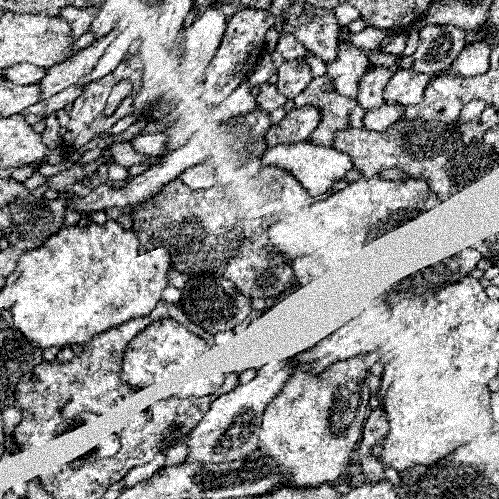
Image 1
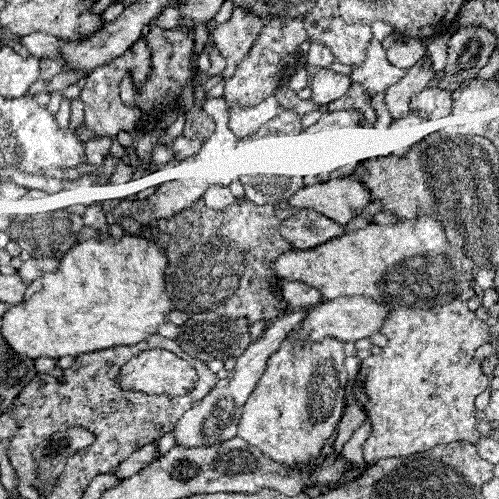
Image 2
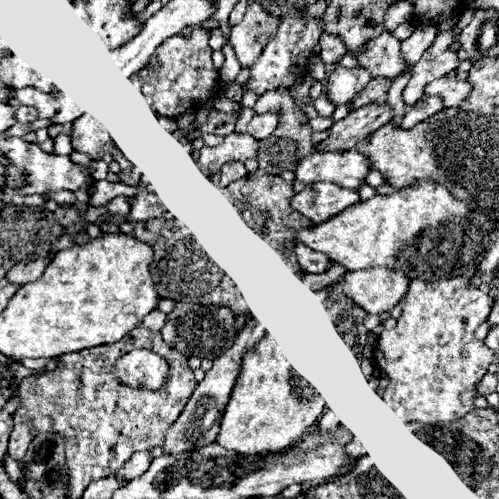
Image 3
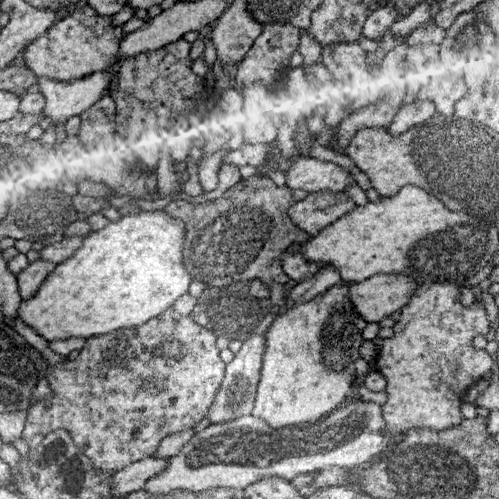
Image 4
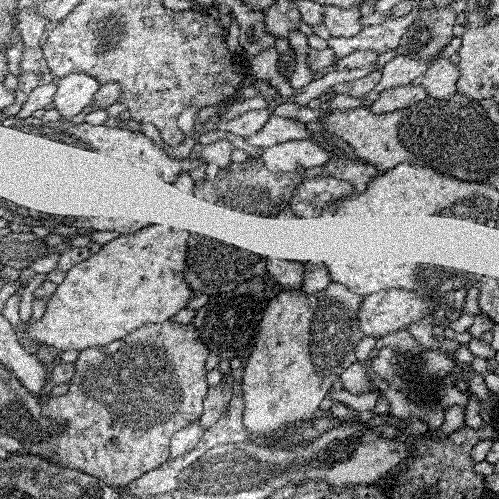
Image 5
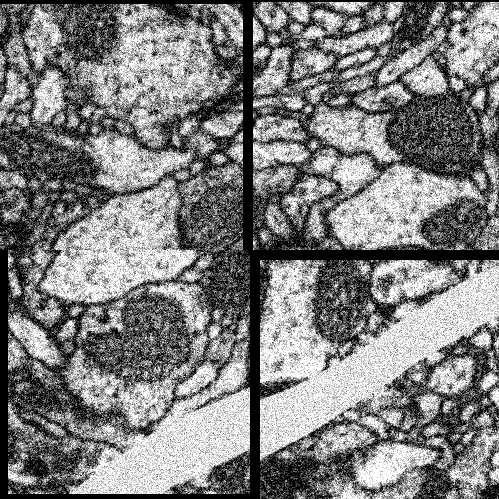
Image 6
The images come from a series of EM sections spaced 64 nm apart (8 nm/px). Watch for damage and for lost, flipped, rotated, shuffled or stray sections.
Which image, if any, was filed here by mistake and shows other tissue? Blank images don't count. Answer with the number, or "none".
none

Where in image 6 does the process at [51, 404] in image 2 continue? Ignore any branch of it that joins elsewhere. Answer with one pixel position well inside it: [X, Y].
[130, 354]

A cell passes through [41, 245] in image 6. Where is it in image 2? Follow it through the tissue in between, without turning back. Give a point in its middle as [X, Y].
[8, 289]

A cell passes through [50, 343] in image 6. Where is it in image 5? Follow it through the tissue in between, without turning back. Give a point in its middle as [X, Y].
[3, 342]

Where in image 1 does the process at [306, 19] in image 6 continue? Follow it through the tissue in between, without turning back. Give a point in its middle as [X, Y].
[291, 49]

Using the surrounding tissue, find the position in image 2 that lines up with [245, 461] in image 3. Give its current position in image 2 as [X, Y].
[267, 456]

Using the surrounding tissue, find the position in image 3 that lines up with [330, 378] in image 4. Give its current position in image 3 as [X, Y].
[302, 396]

